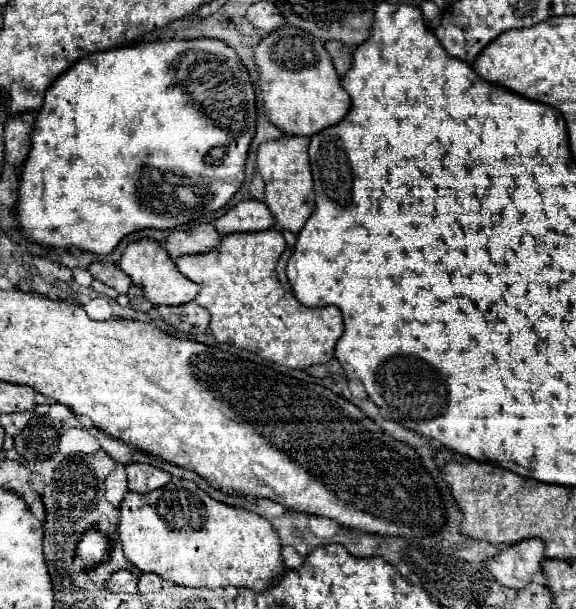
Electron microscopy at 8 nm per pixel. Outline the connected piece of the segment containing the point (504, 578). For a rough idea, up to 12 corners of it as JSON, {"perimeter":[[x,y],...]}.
{"perimeter":[[540,539],[486,559],[500,585],[522,589],[544,561]]}

